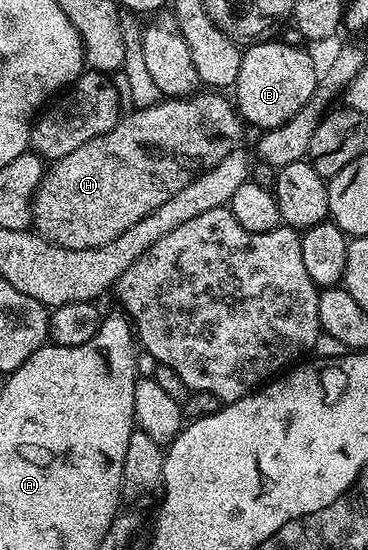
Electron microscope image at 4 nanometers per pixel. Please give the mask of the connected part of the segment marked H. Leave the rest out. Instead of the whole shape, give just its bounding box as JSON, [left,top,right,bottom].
[32,92,244,249]

